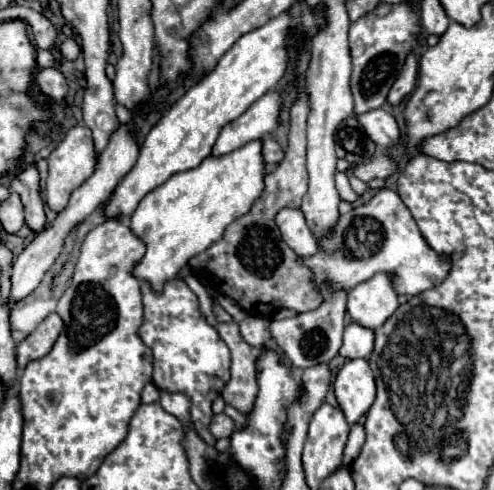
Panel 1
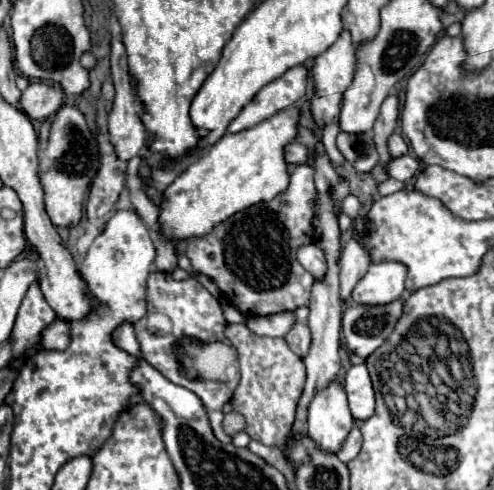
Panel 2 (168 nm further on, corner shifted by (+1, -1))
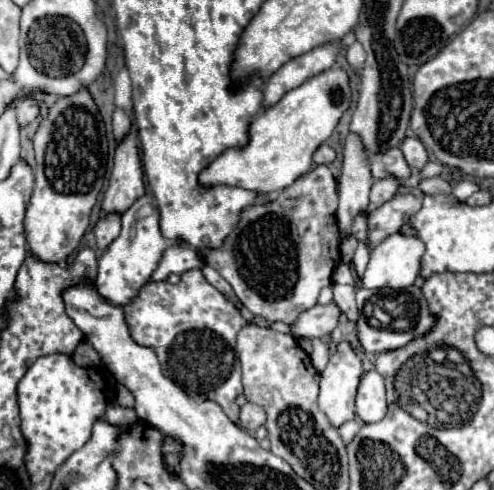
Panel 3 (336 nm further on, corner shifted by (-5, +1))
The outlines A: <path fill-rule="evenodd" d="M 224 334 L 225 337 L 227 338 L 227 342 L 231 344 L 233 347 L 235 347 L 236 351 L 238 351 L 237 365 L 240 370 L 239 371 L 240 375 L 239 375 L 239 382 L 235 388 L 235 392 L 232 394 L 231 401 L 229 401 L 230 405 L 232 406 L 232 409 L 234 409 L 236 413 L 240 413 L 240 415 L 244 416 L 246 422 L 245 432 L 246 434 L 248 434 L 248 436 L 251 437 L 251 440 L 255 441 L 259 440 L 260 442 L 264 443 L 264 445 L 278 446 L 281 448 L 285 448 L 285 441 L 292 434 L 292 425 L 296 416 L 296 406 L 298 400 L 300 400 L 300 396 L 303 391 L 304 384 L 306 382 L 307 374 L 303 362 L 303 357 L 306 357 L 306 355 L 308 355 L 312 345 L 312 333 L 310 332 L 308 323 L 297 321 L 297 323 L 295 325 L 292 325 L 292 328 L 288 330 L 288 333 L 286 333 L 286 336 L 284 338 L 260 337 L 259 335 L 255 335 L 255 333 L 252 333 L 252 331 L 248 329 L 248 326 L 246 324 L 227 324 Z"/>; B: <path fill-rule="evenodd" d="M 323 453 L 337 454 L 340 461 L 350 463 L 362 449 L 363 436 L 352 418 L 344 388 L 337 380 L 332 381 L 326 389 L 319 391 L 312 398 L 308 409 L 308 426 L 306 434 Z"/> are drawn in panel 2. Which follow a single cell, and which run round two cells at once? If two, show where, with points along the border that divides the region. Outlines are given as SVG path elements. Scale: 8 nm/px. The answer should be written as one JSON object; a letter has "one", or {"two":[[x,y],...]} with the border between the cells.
{"A":{"two":[[284,338],[287,345],[302,358]]},"B":{"two":[[357,424],[349,431],[337,454]]}}

